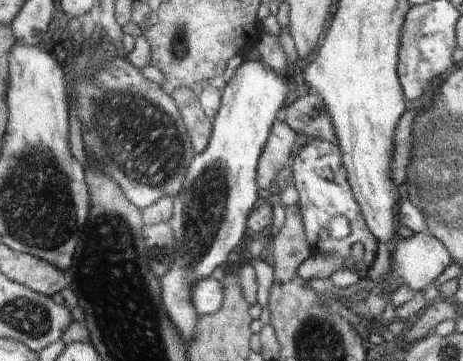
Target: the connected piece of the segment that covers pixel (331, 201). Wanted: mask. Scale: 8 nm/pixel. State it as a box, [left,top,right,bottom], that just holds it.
[292,140,376,271]

